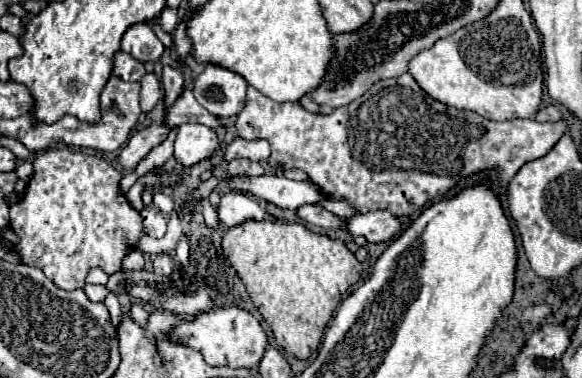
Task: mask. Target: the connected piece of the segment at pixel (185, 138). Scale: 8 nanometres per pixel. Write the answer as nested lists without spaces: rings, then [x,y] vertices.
[[[185,123],[179,127],[179,135],[175,139],[175,157],[191,167],[203,159],[209,159],[219,147],[217,133],[211,127],[201,123]]]

